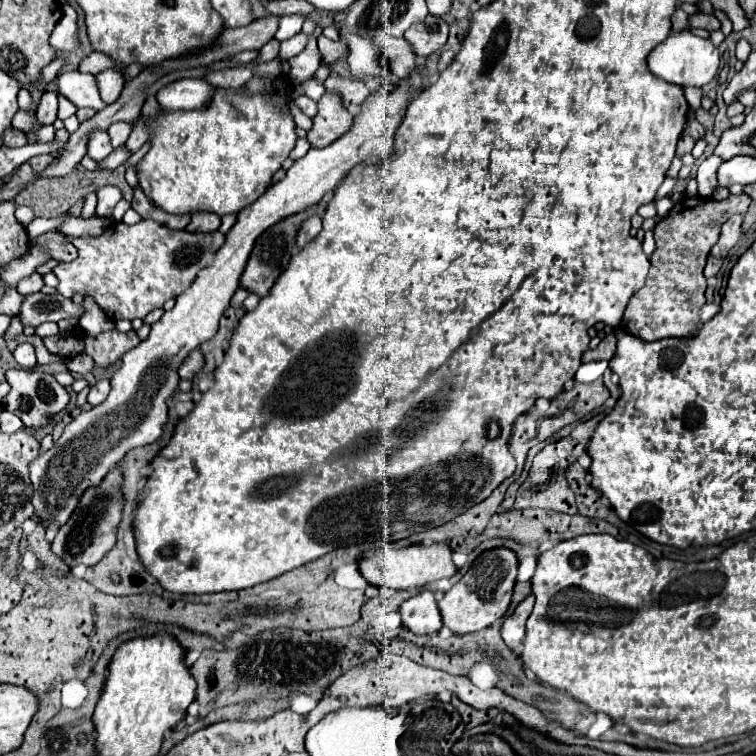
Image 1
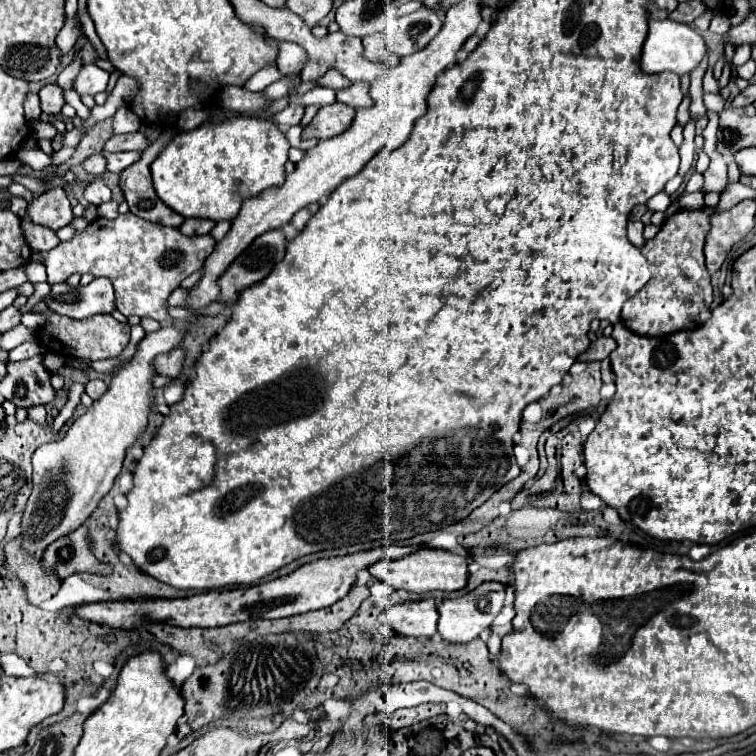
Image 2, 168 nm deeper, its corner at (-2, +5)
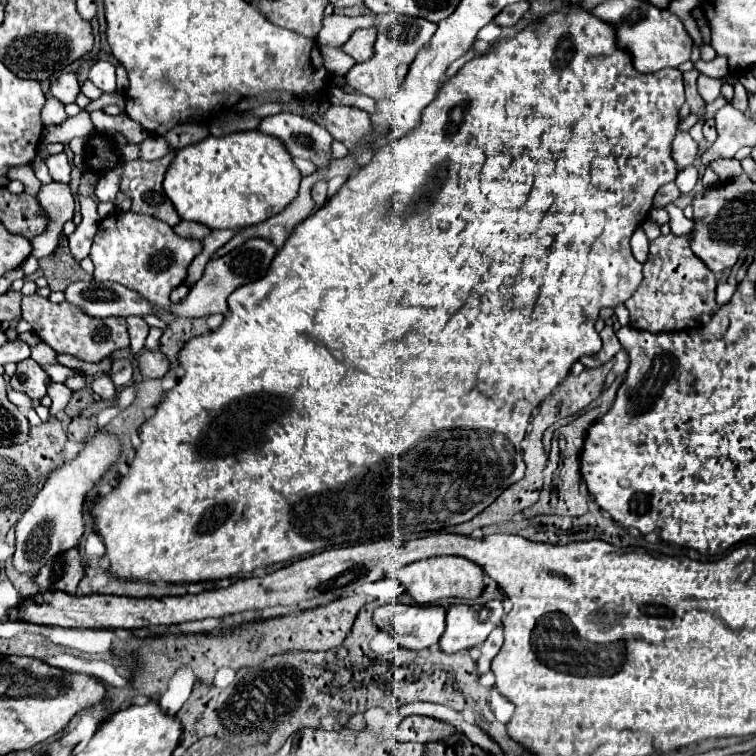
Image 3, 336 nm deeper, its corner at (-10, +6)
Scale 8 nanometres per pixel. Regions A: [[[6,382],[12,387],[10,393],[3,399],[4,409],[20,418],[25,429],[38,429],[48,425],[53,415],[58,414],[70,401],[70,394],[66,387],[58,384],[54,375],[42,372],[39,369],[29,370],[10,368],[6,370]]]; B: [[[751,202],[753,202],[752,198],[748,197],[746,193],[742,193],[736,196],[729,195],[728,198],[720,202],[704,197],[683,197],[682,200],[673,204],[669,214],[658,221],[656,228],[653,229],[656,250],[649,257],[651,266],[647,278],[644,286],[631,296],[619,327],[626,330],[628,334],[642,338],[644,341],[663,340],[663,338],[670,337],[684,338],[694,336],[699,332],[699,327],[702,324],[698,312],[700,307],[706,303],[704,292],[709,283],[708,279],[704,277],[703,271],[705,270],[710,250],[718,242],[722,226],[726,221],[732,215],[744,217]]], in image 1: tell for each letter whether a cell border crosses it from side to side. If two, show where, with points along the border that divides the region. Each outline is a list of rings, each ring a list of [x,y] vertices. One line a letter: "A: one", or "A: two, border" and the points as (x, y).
A: one
B: one

